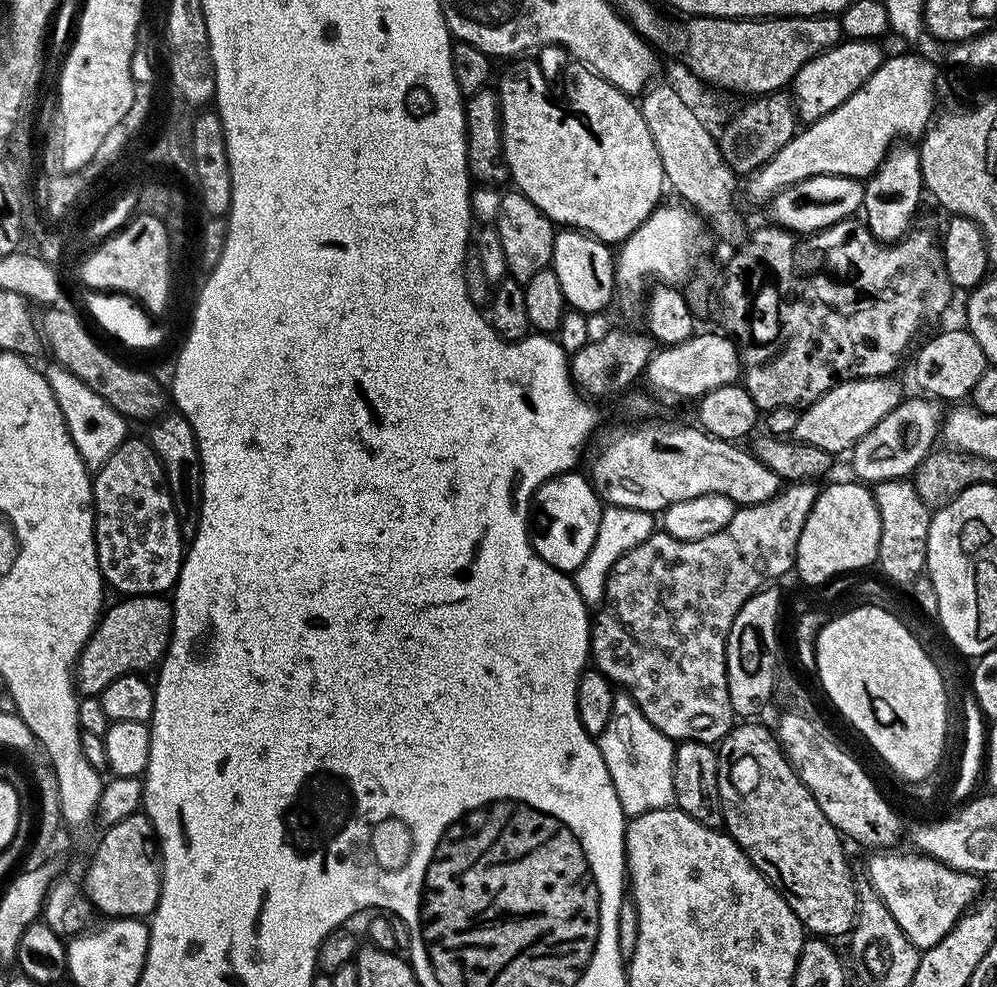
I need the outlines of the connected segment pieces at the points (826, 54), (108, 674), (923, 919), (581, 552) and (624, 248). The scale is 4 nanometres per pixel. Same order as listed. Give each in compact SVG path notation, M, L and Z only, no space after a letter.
M841 39L833 48L827 48L822 54L818 54L792 79L790 88L794 93L796 115L805 125L813 124L815 120L822 119L830 110L842 106L878 66L886 58L886 52L880 49L881 45L874 40L849 40Z
M163 595L158 596L124 596L116 605L105 607L103 613L96 624L96 628L89 636L89 640L85 643L84 648L76 658L76 670L74 673L74 687L81 697L95 696L99 697L102 690L106 690L106 686L110 686L110 682L114 682L114 678L122 678L133 674L147 673L147 668L155 669L160 661L164 659L164 654L168 650L168 643L172 637L172 606L171 603Z
M876 850L868 860L866 878L886 902L886 910L894 922L902 926L902 934L918 949L938 946L946 934L961 920L970 905L981 895L981 877L974 872L959 872L945 864L937 864L923 854L907 856L900 850Z
M569 470L552 476L532 496L528 530L532 537L532 549L550 566L560 572L575 574L578 566L586 562L590 546L598 534L598 522L602 511L602 501L587 475L579 476L579 471Z
M680 202L675 203L665 203L655 208L646 222L642 222L642 226L638 226L638 230L634 230L634 234L630 234L630 238L619 245L615 262L616 286L621 297L624 295L628 300L636 300L641 295L641 299L646 292L644 276L664 286L680 286L684 279L687 281L693 275L692 267L704 244L705 225L691 208Z

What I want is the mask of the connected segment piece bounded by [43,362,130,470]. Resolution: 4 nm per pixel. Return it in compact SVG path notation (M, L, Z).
M52 362L49 365L49 368L43 369L43 374L46 382L50 382L50 390L54 392L58 410L62 412L62 418L70 430L75 455L80 456L90 470L98 470L108 461L110 454L114 454L114 450L118 450L118 446L129 439L129 421L121 412L114 410L114 406L110 406L110 402L106 402L102 394L94 394L94 390L90 390L90 386L82 382L82 378L70 374L70 370L58 363Z

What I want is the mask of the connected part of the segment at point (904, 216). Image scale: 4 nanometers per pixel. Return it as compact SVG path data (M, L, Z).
M912 142L897 143L885 154L884 161L877 166L875 172L867 177L864 184L862 219L877 240L900 240L913 227L912 215L920 204L920 195L923 197L925 192L919 147Z

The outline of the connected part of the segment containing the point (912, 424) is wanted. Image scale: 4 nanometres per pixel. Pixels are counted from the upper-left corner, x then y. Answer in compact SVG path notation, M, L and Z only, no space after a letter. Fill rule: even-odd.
M925 396L905 397L898 407L890 410L870 434L866 434L850 449L852 472L857 481L875 486L883 480L909 477L935 447L942 430L944 409L936 399Z

